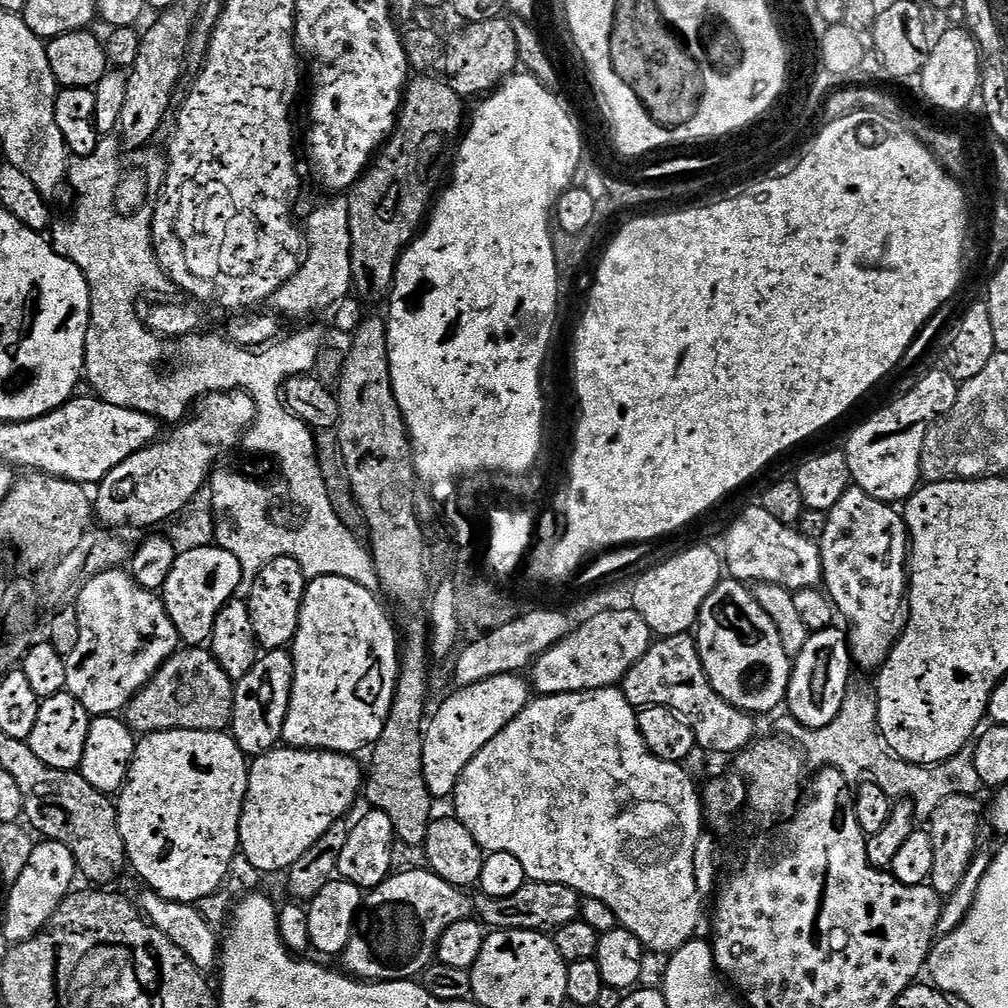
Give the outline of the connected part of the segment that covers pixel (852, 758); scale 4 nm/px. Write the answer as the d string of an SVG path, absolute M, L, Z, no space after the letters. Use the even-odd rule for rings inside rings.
M849 687L842 702L842 710L838 710L838 718L834 718L830 726L804 728L793 716L785 715L783 719L779 735L795 741L809 765L836 768L843 776L848 777L849 781L882 786L888 796L911 800L916 807L917 817L931 818L937 806L950 795L951 788L948 787L959 780L968 780L972 788L981 787L978 770L974 770L974 751L971 747L964 748L957 756L932 767L911 764L892 753L884 741L884 735L880 733L878 706L871 687Z

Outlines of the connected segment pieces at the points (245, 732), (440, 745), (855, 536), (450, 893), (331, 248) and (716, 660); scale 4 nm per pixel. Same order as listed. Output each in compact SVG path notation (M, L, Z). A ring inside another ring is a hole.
M274 648L265 651L242 679L235 681L232 693L230 734L245 756L255 758L271 752L281 743L284 723L292 697L294 662L291 651Z
M509 674L491 676L477 684L465 684L455 690L457 692L453 696L441 702L440 709L433 716L431 713L423 733L424 781L433 798L451 797L462 770L469 768L475 761L478 750L482 750L486 742L495 736L507 733L525 715L530 684L523 675Z
M852 486L842 494L842 498L838 498L838 502L826 514L824 532L819 536L818 543L820 556L824 559L822 584L835 611L839 615L841 612L848 623L846 635L852 659L859 667L861 664L864 668L879 669L900 639L902 613L906 608L910 575L910 541L903 515L893 505L870 498L870 494Z
M412 868L409 872L397 871L363 897L358 923L342 953L342 968L347 975L361 982L412 980L419 977L433 963L436 944L445 930L460 920L469 919L468 900L464 897L467 895L450 882L435 876L431 870L421 868Z
M344 194L330 199L328 204L315 212L308 224L308 232L306 228L307 246L300 268L269 297L269 305L272 304L272 310L281 317L298 318L320 310L330 310L337 302L347 299L353 289L349 200Z
M731 578L721 579L720 584L708 597L700 611L700 619L694 628L696 649L700 652L700 661L704 673L712 684L712 689L727 702L739 708L741 712L772 712L785 703L788 695L788 683L792 677L793 657L782 650L782 638L774 630L774 622L762 606L758 606L753 589L747 583Z

